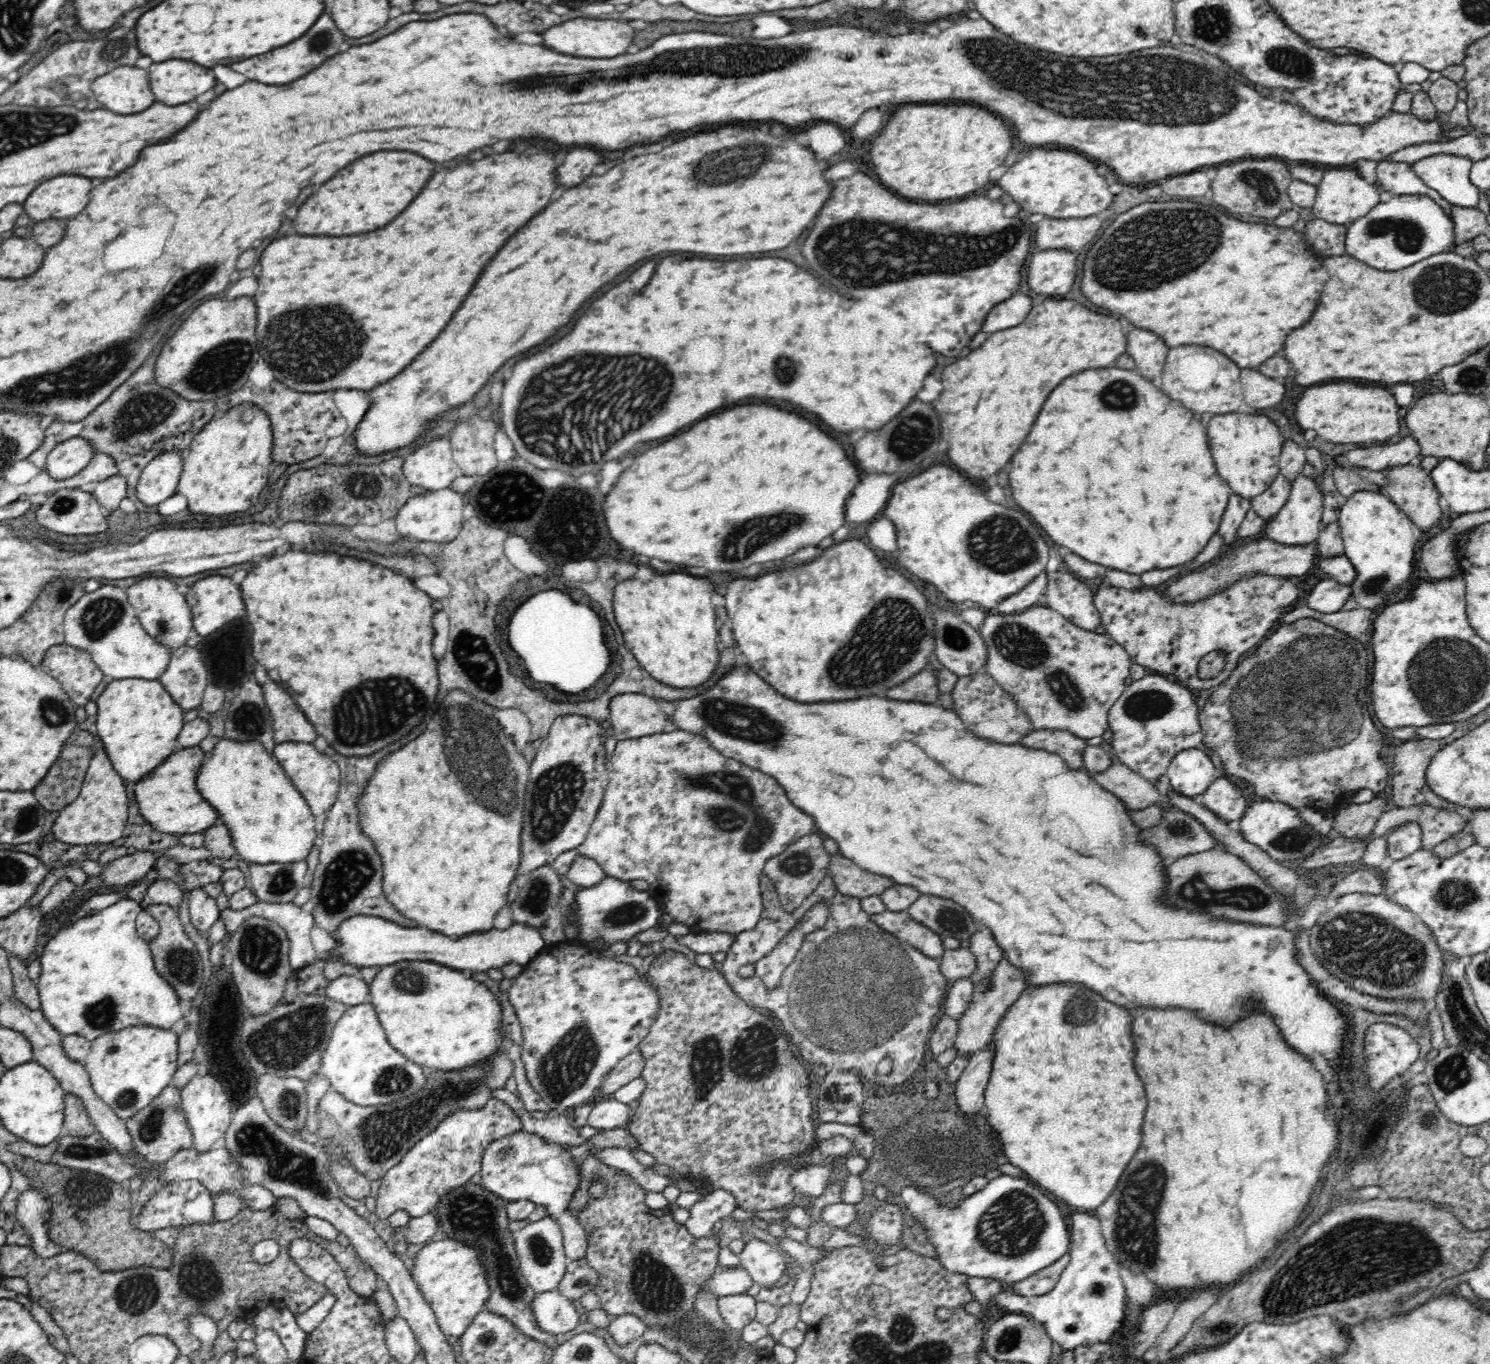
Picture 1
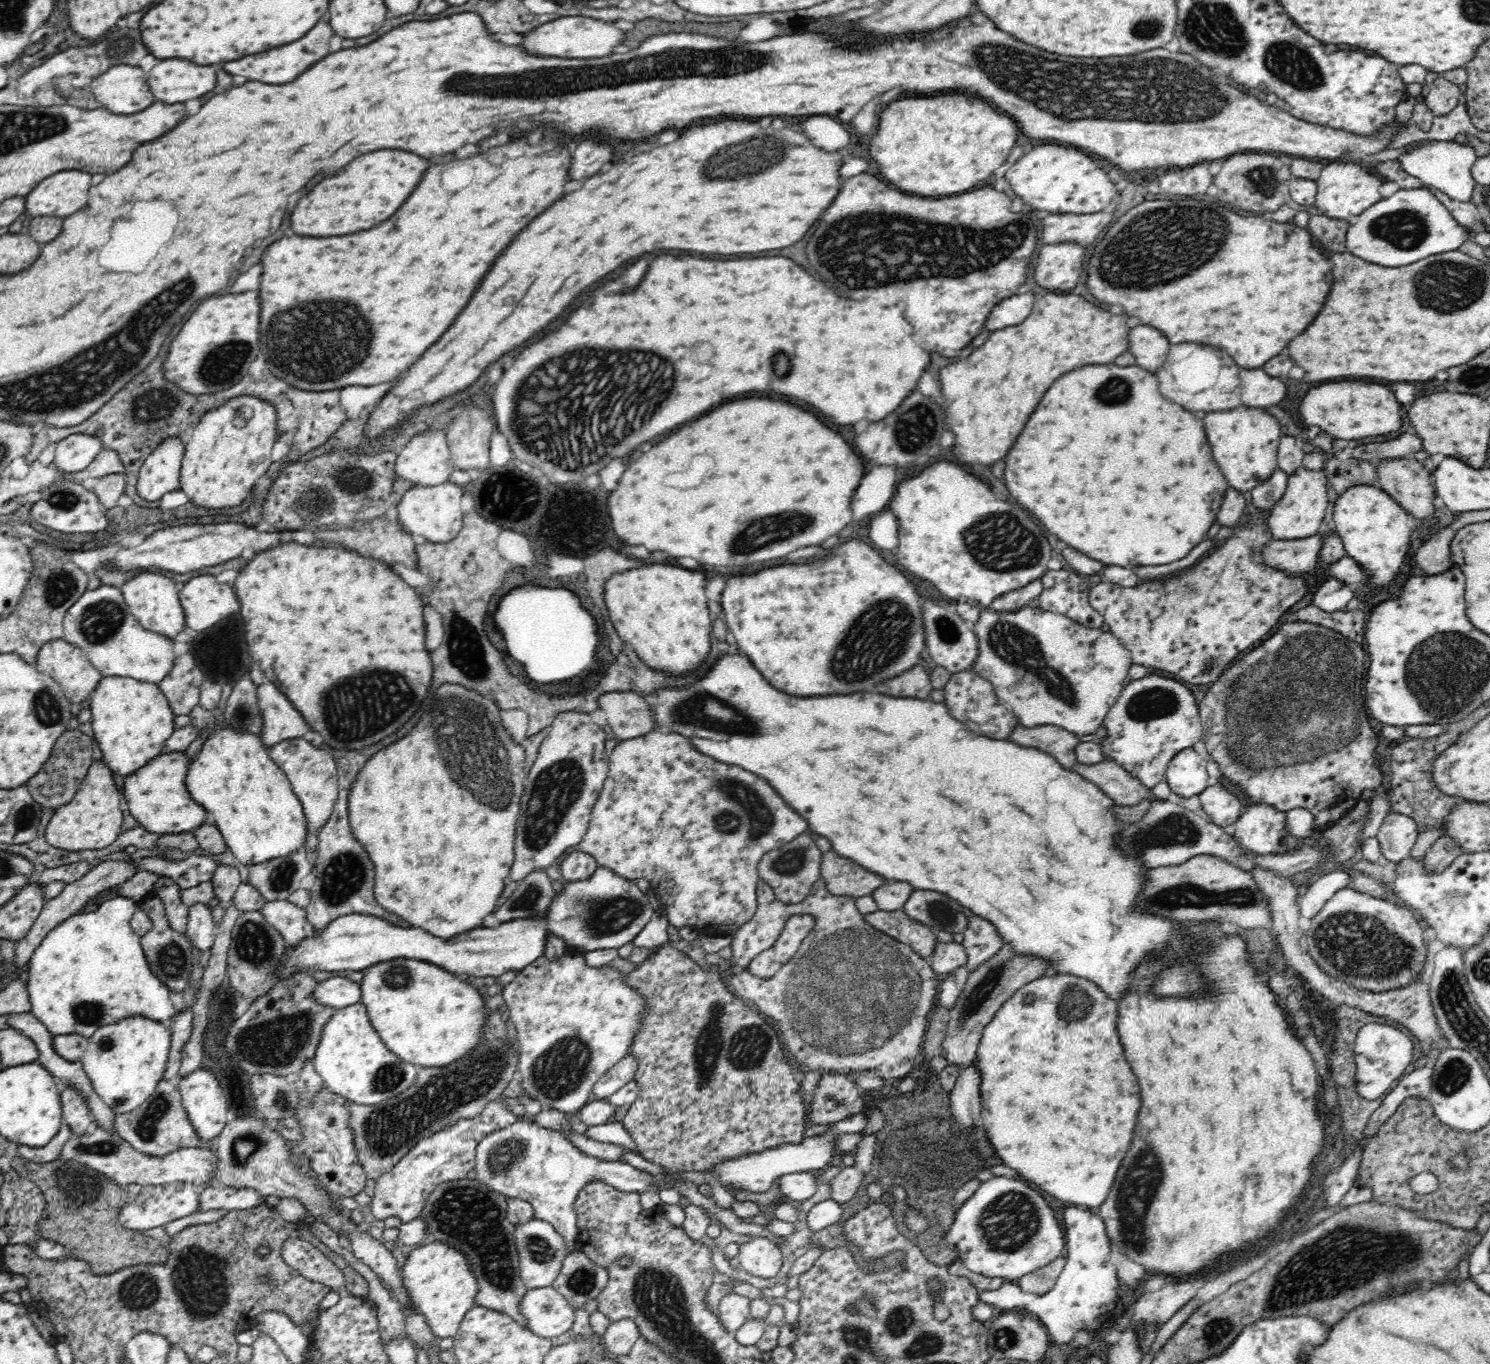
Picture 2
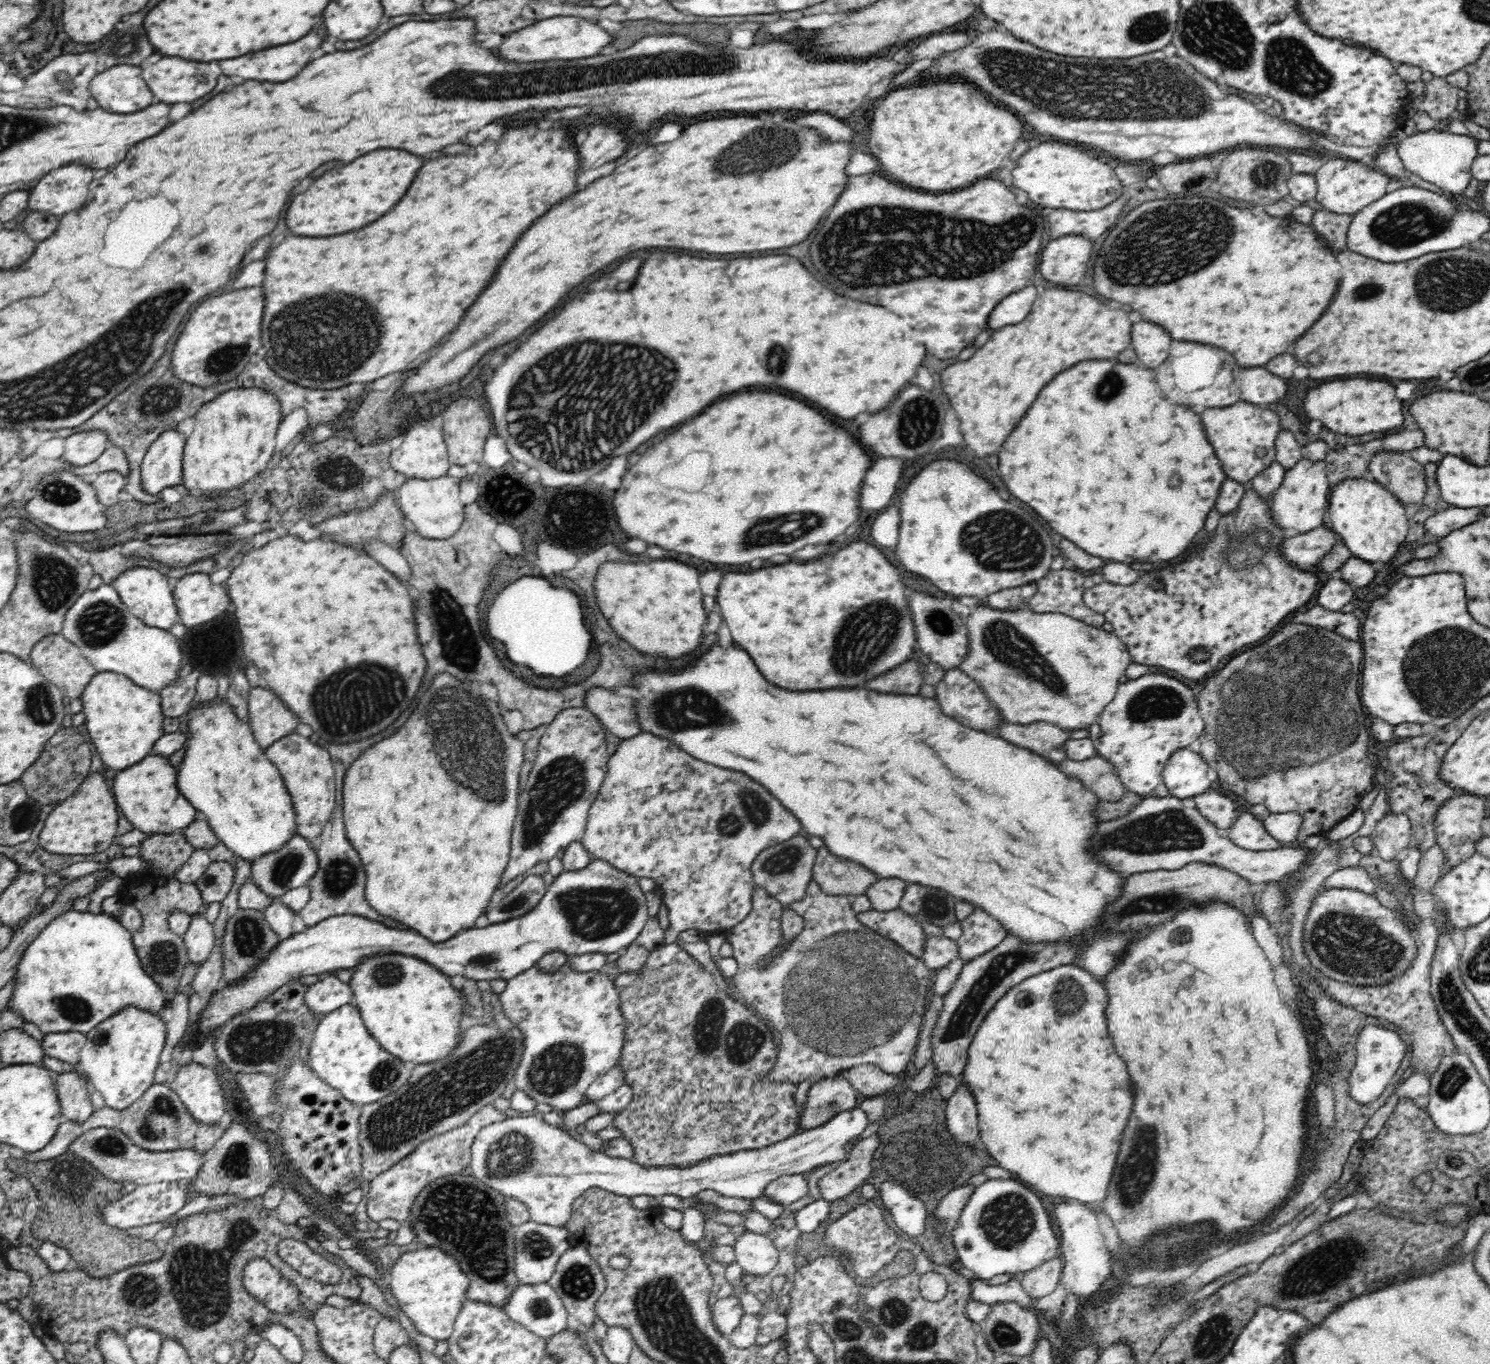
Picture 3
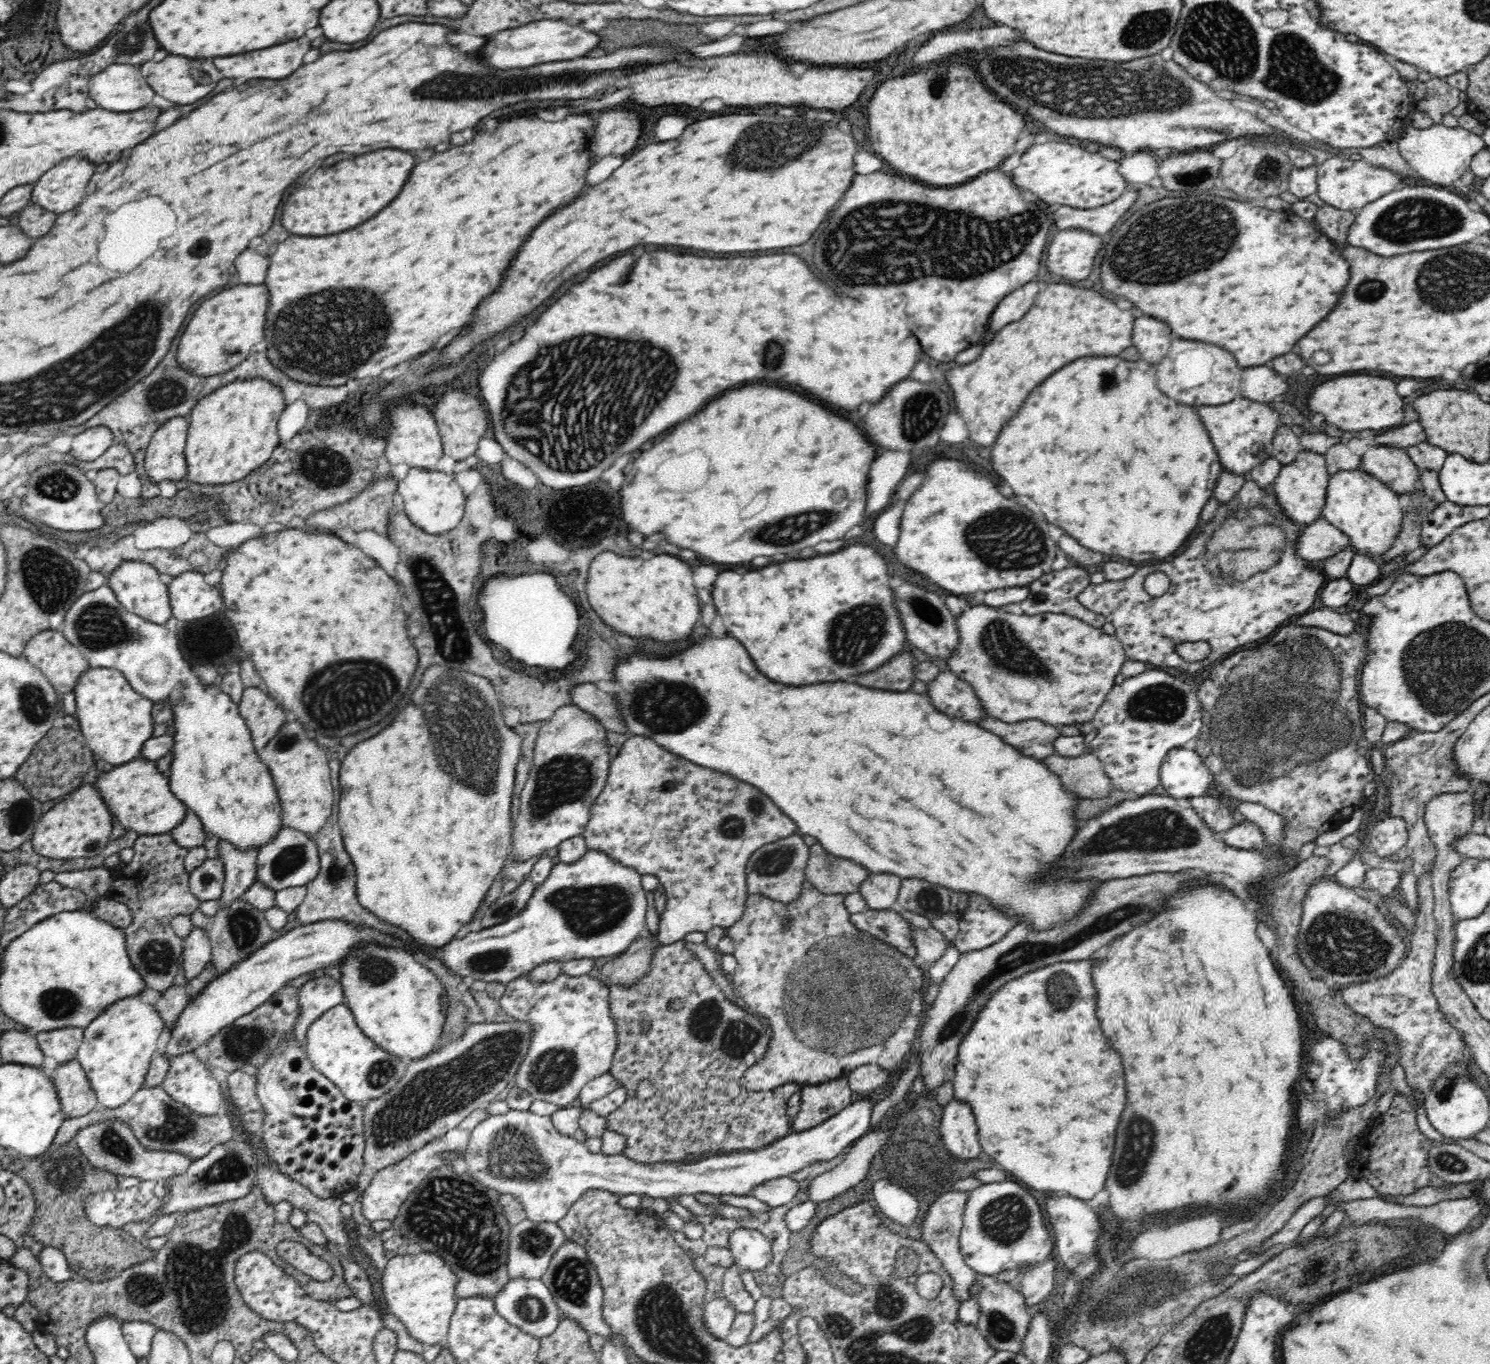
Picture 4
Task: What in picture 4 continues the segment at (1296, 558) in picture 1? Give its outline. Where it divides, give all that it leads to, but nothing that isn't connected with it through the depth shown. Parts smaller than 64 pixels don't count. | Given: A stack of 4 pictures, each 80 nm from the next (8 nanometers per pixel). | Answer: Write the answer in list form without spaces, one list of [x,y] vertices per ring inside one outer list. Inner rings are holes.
[[[1318,519],[1302,527],[1296,552],[1308,562],[1324,560],[1352,548],[1350,539],[1326,519]]]

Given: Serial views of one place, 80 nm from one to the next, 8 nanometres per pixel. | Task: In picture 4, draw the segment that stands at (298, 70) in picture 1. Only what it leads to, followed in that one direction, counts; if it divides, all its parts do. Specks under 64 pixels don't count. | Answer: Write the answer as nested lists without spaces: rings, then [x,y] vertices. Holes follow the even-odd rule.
[[[298,38],[298,40],[278,44],[258,52],[244,52],[240,56],[214,58],[214,64],[226,78],[282,80],[304,64],[302,56],[308,50],[310,50],[310,40]]]

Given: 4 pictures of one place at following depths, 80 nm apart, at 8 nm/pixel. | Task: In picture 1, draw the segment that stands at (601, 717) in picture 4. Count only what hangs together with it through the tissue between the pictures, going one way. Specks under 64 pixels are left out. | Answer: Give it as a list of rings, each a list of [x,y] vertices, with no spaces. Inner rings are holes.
[[[637,693],[614,696],[609,703],[608,719],[618,741],[638,739],[662,733],[668,716],[658,708],[655,699]]]

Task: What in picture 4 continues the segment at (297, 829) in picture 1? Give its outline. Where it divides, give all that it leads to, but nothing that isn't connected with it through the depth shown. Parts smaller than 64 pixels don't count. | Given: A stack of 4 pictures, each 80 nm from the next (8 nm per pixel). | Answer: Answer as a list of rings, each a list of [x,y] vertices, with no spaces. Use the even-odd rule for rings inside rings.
[[[106,584],[100,586],[96,590],[86,591],[82,593],[82,596],[78,597],[78,600],[71,604],[71,607],[66,612],[66,616],[63,620],[63,624],[60,627],[63,635],[66,637],[68,642],[71,642],[75,647],[80,649],[84,659],[88,661],[90,667],[102,667],[102,668],[112,668],[118,670],[127,679],[127,682],[131,685],[131,688],[140,696],[146,700],[150,700],[153,705],[155,704],[169,704],[173,708],[173,717],[170,718],[174,722],[174,734],[172,737],[174,740],[174,747],[172,751],[168,752],[171,754],[170,758],[170,774],[168,774],[168,786],[176,798],[180,800],[190,812],[194,812],[195,816],[198,816],[200,821],[202,821],[202,826],[208,832],[216,835],[219,838],[228,840],[234,846],[238,848],[248,848],[248,846],[264,846],[280,828],[282,828],[282,814],[281,805],[276,795],[276,787],[274,787],[274,781],[272,781],[272,775],[268,771],[268,767],[258,759],[258,753],[254,749],[254,744],[251,738],[251,733],[249,732],[248,725],[246,721],[239,714],[239,706],[225,694],[218,685],[206,685],[200,681],[200,677],[194,672],[192,664],[186,659],[184,660],[184,654],[180,652],[180,646],[178,646],[178,640],[174,636],[174,632],[170,632],[165,625],[154,624],[133,612],[128,612],[121,604],[118,602],[114,591]]]

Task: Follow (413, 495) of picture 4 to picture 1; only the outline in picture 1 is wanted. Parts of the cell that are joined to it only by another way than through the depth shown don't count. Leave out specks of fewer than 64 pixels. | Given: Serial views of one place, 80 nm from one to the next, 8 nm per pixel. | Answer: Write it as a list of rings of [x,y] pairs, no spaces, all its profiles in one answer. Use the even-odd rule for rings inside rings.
[[[451,487],[440,488],[440,490],[425,490],[420,494],[410,496],[398,509],[396,516],[397,531],[403,536],[414,540],[428,542],[448,543],[458,536],[464,522],[462,517],[464,508],[464,496]]]

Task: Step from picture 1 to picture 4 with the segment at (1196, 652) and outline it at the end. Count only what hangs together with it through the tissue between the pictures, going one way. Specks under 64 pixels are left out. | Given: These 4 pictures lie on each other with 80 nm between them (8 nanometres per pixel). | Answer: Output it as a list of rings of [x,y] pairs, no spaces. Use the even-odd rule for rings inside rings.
[[[1249,479],[1236,490],[1236,494],[1232,494],[1232,498],[1228,502],[1220,502],[1220,508],[1216,510],[1214,522],[1203,524],[1203,521],[1199,521],[1196,524],[1196,528],[1190,532],[1190,534],[1194,533],[1194,536],[1188,536],[1186,548],[1184,550],[1180,548],[1174,554],[1172,560],[1138,567],[1138,570],[1132,576],[1122,578],[1122,580],[1105,580],[1099,584],[1090,583],[1076,598],[1088,610],[1105,616],[1107,622],[1114,626],[1115,635],[1122,643],[1122,647],[1124,647],[1126,658],[1144,663],[1150,662],[1156,668],[1182,668],[1182,670],[1188,670],[1191,673],[1197,672],[1202,670],[1205,664],[1218,663],[1220,659],[1226,659],[1228,657],[1227,654],[1230,654],[1236,648],[1242,648],[1244,644],[1250,644],[1254,640],[1266,639],[1266,637],[1271,636],[1280,627],[1284,626],[1284,622],[1288,618],[1298,616],[1298,614],[1303,615],[1312,608],[1314,600],[1318,598],[1318,592],[1321,592],[1320,588],[1323,588],[1328,579],[1326,575],[1309,566],[1308,561],[1298,556],[1296,547],[1301,532],[1302,526],[1300,524],[1297,524],[1295,521],[1286,521],[1283,508],[1279,506],[1275,493],[1270,488],[1262,488],[1257,482]],[[1263,507],[1266,508],[1264,522],[1262,524],[1255,523],[1250,527],[1250,524],[1253,522],[1250,521],[1250,516],[1254,514],[1257,518],[1258,515],[1263,514],[1262,510],[1265,510]],[[1229,515],[1237,517],[1237,520],[1245,520],[1249,524],[1249,530],[1244,533],[1241,541],[1238,541],[1238,547],[1245,549],[1235,552],[1235,556],[1238,559],[1234,559],[1234,561],[1243,561],[1250,556],[1251,559],[1246,560],[1247,563],[1261,563],[1261,550],[1263,552],[1271,552],[1271,550],[1273,551],[1277,548],[1280,549],[1281,554],[1278,564],[1265,572],[1256,573],[1247,581],[1220,578],[1208,573],[1204,569],[1204,562],[1206,562],[1206,559],[1204,559],[1204,552],[1206,552],[1204,542],[1210,538],[1214,528],[1218,524],[1222,524],[1226,520],[1226,516],[1228,517]],[[1152,572],[1163,572],[1170,579],[1168,592],[1158,596],[1158,598],[1150,596],[1144,590],[1144,579]],[[1200,640],[1204,640],[1204,642],[1208,642],[1210,645],[1210,653],[1204,658],[1203,662],[1200,660],[1186,661],[1172,647],[1174,644],[1178,644],[1178,642],[1200,642]]]

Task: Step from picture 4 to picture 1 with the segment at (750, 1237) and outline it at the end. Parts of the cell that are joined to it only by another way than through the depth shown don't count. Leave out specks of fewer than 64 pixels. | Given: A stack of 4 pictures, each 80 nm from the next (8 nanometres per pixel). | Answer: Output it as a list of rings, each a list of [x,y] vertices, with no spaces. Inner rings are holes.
[[[761,1239],[746,1242],[739,1254],[739,1266],[764,1288],[774,1283],[785,1270],[784,1253]]]

